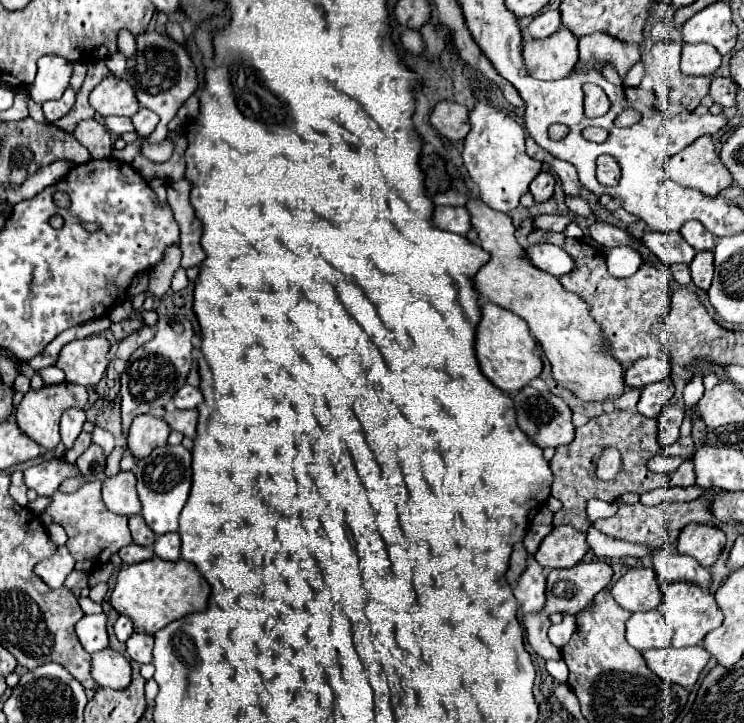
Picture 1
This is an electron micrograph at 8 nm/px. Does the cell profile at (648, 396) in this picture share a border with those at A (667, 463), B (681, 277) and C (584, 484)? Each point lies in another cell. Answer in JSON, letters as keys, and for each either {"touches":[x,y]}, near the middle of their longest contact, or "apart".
{"A":"apart","B":"apart","C":{"touches":[645,416]}}

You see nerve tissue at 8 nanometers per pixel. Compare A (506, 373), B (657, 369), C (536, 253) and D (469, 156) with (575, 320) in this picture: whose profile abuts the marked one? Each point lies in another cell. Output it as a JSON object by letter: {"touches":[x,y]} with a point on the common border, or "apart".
{"A":{"touches":[517,315]},"B":{"touches":[623,377]},"C":{"touches":[535,266]},"D":{"touches":[491,207]}}

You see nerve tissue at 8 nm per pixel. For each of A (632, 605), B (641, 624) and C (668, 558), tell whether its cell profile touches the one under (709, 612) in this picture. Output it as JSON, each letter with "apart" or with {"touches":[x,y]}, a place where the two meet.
{"A":{"touches":[661,593]},"B":{"touches":[665,625]},"C":{"touches":[687,581]}}

